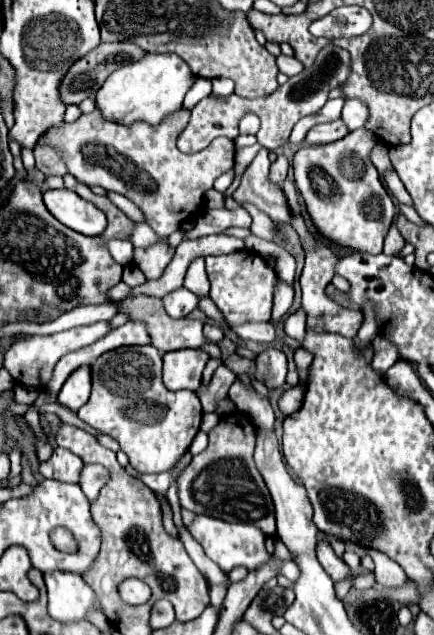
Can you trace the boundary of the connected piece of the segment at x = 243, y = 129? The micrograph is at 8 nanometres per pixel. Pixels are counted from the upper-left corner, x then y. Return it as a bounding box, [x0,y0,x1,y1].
[240,115,260,133]

